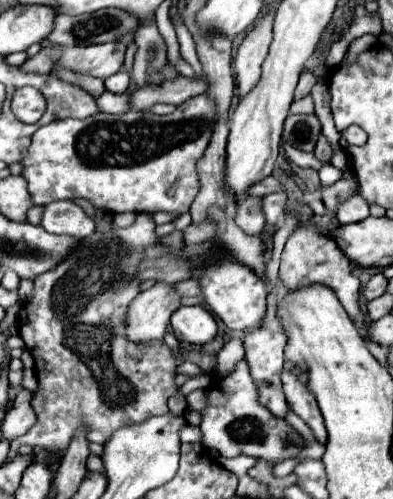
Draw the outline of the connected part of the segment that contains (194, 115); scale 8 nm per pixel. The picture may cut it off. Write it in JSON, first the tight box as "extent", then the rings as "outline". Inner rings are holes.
{"extent":[21,94,215,212],"outline":[[[199,94],[189,98],[173,114],[159,116],[153,112],[139,112],[129,110],[125,114],[105,114],[99,112],[85,120],[63,118],[53,120],[47,126],[41,126],[31,140],[29,154],[23,158],[23,172],[21,176],[27,180],[27,190],[31,194],[33,204],[45,206],[55,200],[75,200],[85,198],[95,208],[103,208],[107,212],[189,212],[193,198],[199,192],[199,178],[197,178],[197,160],[203,156],[211,132],[215,124],[215,104],[205,96]],[[175,186],[177,190],[169,196],[169,188]]]}

